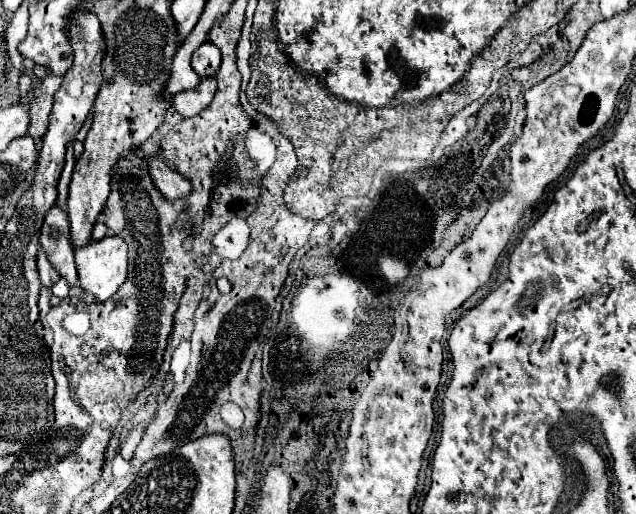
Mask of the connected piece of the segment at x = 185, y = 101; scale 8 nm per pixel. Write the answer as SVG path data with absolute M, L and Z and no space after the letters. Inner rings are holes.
M208 76L208 78L202 78L196 88L176 94L172 104L184 118L188 118L188 116L196 116L200 110L204 110L212 102L214 94L216 94L216 78Z

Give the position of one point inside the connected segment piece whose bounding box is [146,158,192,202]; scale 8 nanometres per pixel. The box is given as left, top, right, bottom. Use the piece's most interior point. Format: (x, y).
(173, 185)

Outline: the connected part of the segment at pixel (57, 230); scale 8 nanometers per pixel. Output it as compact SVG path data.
M52 206L42 224L40 246L48 254L48 260L58 270L58 274L66 278L68 286L72 288L78 284L78 274L74 266L74 250L72 246L68 246L68 230L68 214L58 206Z

